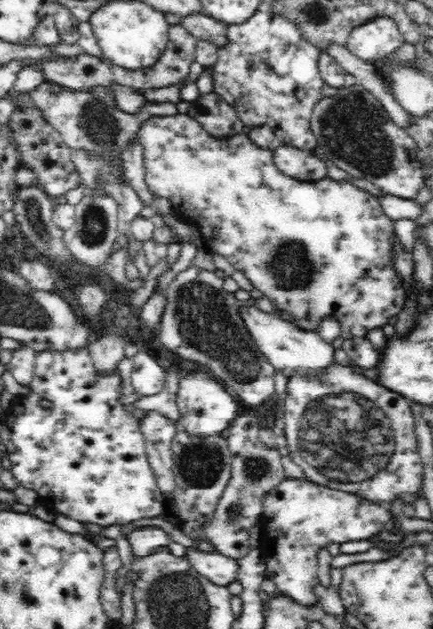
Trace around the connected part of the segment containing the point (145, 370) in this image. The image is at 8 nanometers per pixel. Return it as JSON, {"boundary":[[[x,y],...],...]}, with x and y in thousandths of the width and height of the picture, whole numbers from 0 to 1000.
{"boundary":[[[321,558],[305,568],[307,591],[303,614],[321,630],[358,630],[376,620],[383,606],[383,587],[342,561]]]}

